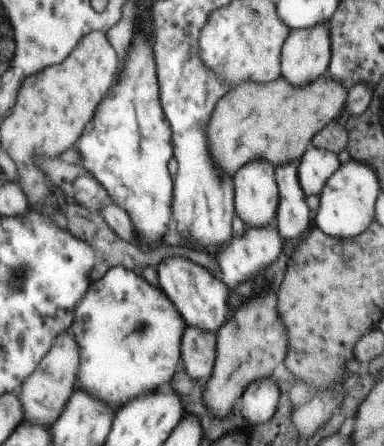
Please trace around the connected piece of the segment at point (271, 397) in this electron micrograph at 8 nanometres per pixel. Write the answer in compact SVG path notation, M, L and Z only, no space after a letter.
M271 376L251 384L242 396L240 408L245 423L249 427L254 427L269 422L279 406L280 398L279 386Z

